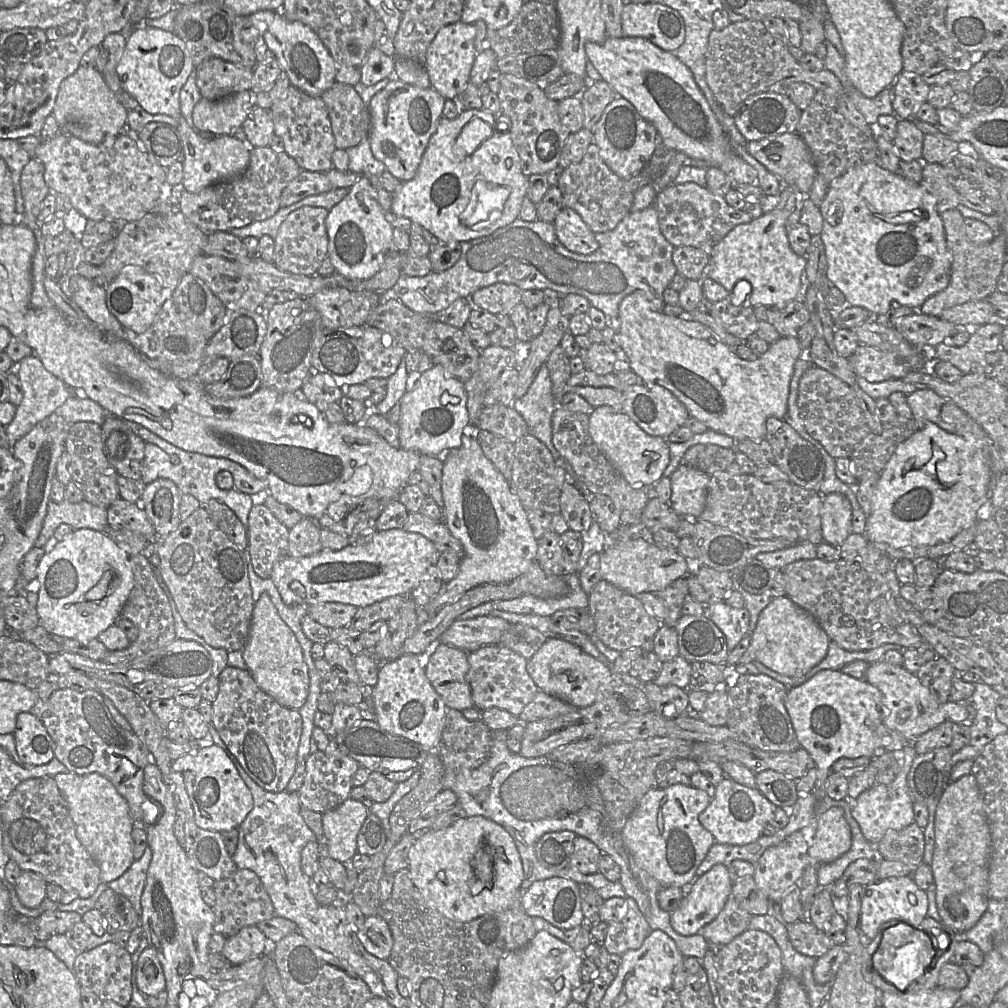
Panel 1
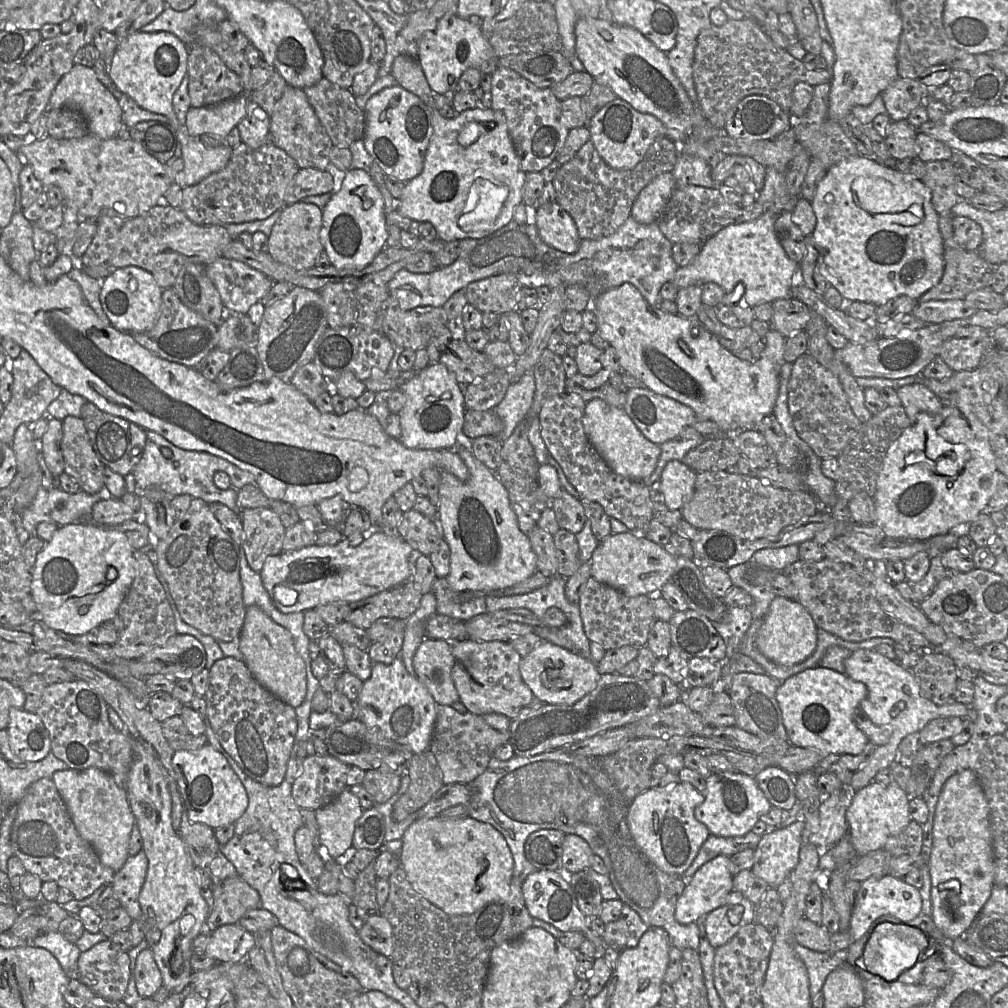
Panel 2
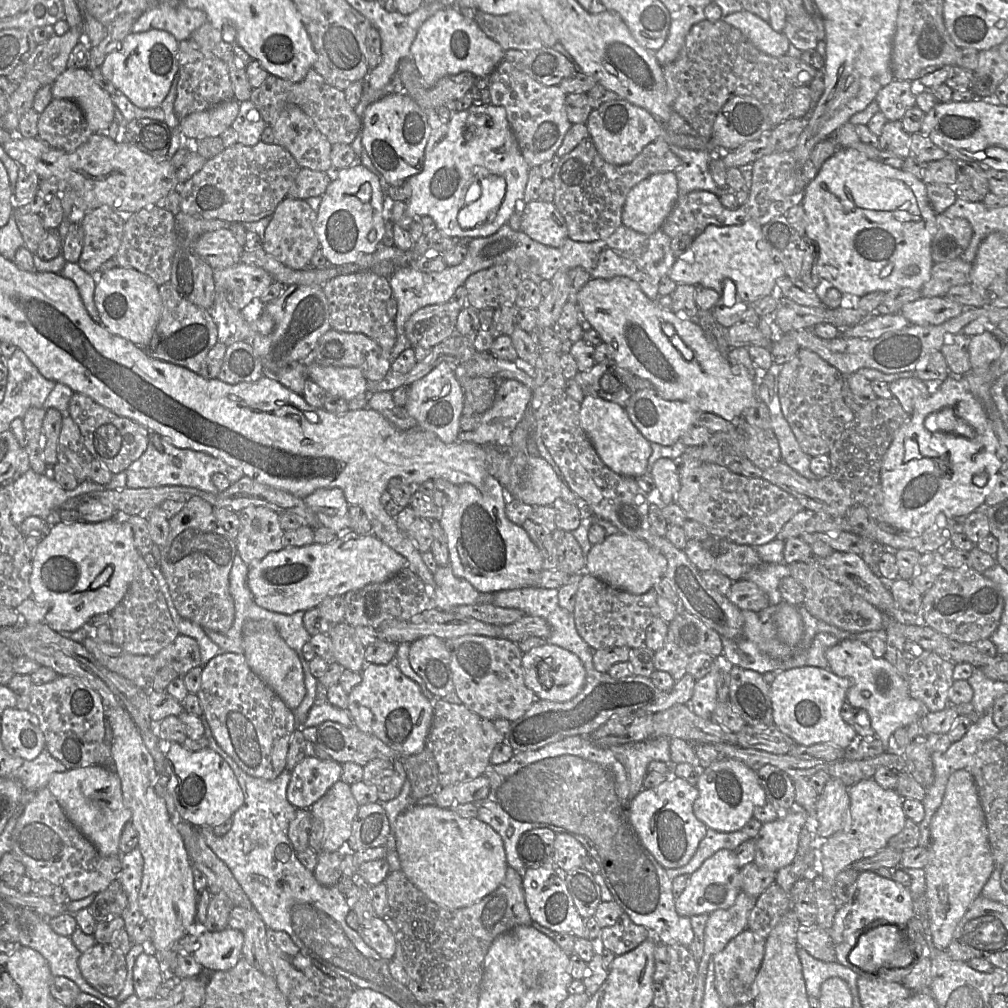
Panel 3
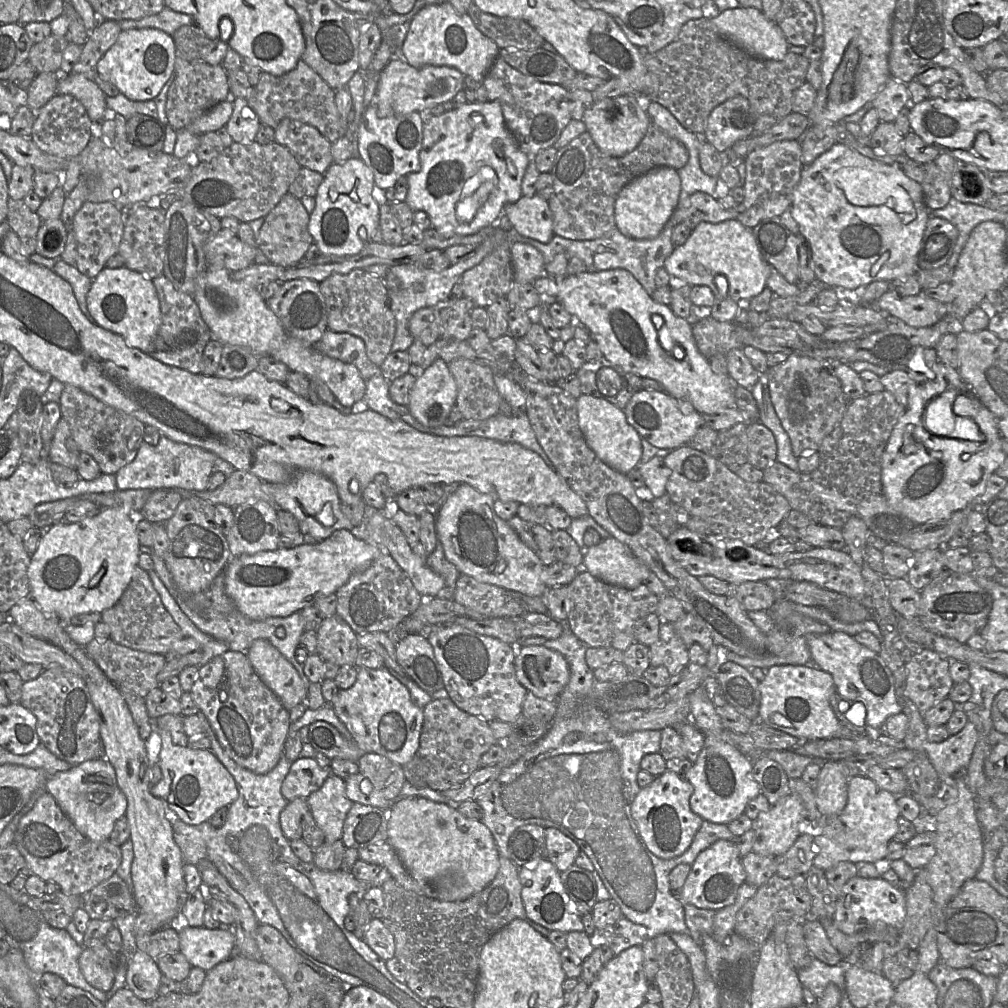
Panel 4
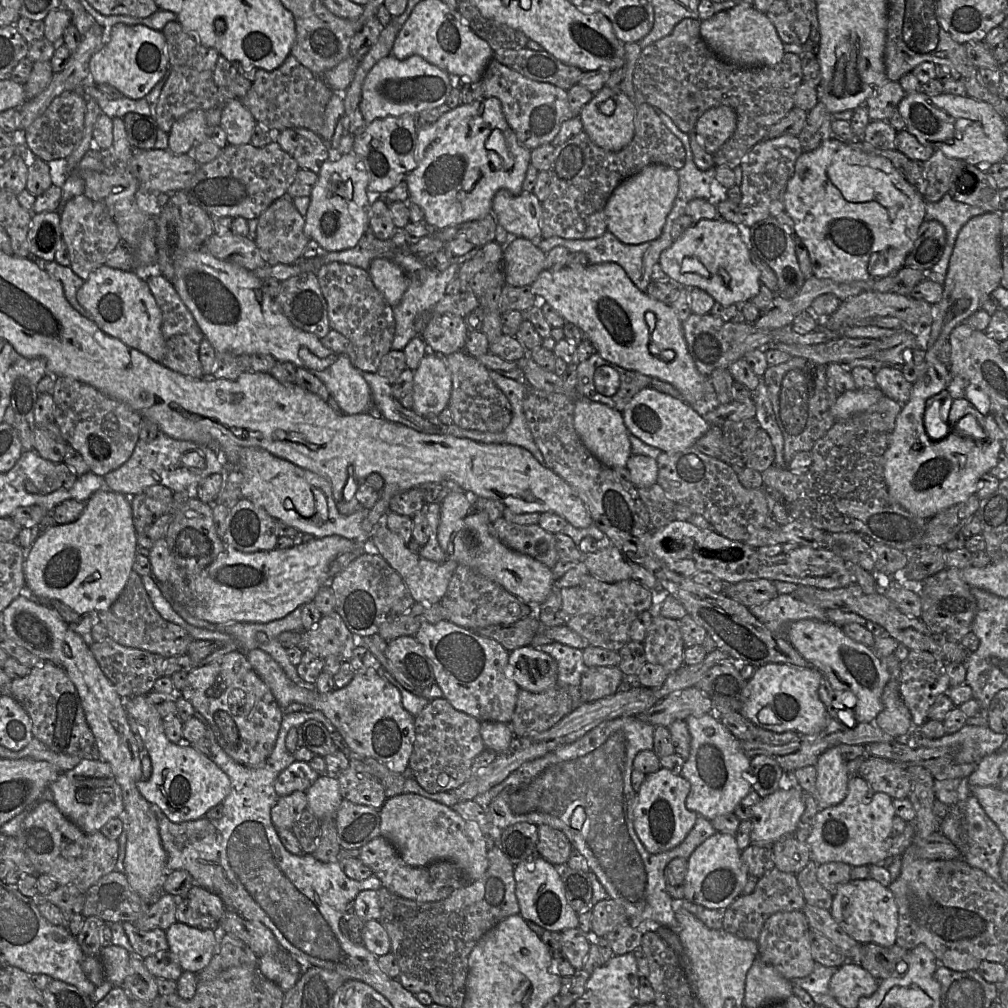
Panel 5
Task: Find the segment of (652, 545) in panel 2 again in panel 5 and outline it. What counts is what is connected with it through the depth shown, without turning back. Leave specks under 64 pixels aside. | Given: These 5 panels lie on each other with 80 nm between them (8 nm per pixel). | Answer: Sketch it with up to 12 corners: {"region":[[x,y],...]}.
{"region":[[614,545],[585,555],[603,582],[631,580],[629,562]]}

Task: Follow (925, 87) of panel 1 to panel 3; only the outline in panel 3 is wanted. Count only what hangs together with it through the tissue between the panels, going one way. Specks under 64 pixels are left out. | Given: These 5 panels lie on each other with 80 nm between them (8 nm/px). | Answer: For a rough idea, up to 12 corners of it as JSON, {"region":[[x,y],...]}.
{"region":[[893,79],[875,101],[887,121],[916,105],[911,81]]}

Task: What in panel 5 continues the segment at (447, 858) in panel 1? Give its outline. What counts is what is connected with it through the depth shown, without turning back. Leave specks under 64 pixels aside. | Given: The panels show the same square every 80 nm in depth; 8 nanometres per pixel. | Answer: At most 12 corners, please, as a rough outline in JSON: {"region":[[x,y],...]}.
{"region":[[386,799],[380,836],[406,864],[449,860],[466,882],[488,869],[488,838],[452,807]]}

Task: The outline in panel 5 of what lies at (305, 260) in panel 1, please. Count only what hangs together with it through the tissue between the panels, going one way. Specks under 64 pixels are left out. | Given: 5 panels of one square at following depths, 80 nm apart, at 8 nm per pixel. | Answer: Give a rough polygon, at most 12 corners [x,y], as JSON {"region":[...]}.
{"region":[[288,194],[258,218],[266,264],[294,264],[310,238]]}

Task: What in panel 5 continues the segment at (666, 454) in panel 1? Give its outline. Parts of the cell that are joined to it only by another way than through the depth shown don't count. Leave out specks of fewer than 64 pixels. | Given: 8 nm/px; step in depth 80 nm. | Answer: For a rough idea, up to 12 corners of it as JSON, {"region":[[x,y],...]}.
{"region":[[575,399],[574,427],[605,466],[626,467],[632,455],[623,415]]}

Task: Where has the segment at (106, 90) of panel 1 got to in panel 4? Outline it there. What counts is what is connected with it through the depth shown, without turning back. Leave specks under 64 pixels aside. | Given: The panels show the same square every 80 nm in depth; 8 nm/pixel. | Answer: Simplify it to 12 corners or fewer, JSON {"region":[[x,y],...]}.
{"region":[[60,74],[57,94],[80,101],[92,138],[109,115],[106,95],[83,74]]}

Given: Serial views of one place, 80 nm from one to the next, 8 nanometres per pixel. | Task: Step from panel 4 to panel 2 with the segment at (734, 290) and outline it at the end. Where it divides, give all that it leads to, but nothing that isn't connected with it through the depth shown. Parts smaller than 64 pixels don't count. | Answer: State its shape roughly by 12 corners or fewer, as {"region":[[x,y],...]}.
{"region":[[782,213],[723,228],[677,268],[680,289],[744,285],[751,308],[792,297]]}

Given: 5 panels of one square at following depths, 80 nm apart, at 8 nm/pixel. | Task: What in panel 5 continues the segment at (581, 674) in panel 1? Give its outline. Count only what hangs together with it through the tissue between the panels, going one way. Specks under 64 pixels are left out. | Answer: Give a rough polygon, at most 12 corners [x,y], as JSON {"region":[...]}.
{"region":[[528,645],[509,652],[510,679],[541,693],[556,685],[556,661]]}

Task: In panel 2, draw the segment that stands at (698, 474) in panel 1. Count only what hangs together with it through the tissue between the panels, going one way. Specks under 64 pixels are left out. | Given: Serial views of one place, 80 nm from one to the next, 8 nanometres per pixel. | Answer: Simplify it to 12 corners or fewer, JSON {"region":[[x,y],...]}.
{"region":[[669,461],[659,479],[663,503],[681,510],[693,496],[696,472]]}

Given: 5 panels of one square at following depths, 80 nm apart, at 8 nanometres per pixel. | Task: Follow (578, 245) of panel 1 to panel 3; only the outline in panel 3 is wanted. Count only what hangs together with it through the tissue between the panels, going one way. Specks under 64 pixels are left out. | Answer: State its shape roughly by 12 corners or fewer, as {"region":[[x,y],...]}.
{"region":[[555,204],[520,207],[522,232],[549,247],[564,244],[567,225]]}

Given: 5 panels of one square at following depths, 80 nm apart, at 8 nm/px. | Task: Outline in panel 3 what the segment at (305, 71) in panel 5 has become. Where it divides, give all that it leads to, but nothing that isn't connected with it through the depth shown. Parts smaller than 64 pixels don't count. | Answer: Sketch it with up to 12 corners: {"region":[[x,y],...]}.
{"region":[[314,68],[299,82],[269,74],[249,100],[269,126],[287,105],[332,145],[351,145],[362,118]]}

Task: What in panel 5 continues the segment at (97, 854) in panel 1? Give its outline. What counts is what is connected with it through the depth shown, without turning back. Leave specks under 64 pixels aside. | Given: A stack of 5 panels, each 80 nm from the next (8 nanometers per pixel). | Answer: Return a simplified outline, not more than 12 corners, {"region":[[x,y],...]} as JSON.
{"region":[[82,759],[49,789],[87,834],[124,814],[111,766]]}

